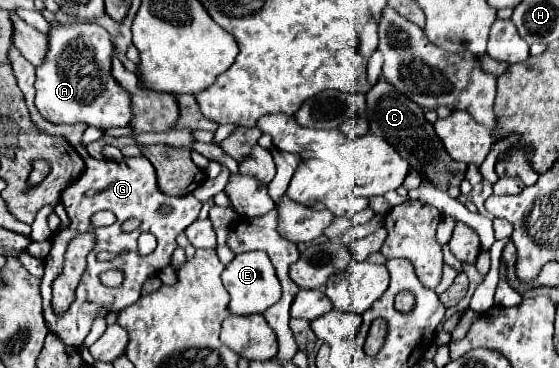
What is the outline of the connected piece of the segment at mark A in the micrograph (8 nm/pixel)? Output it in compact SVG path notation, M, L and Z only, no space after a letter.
M98 23L60 25L48 33L48 55L36 69L36 107L52 123L86 123L98 129L126 127L132 119L128 93L110 75L112 43Z

